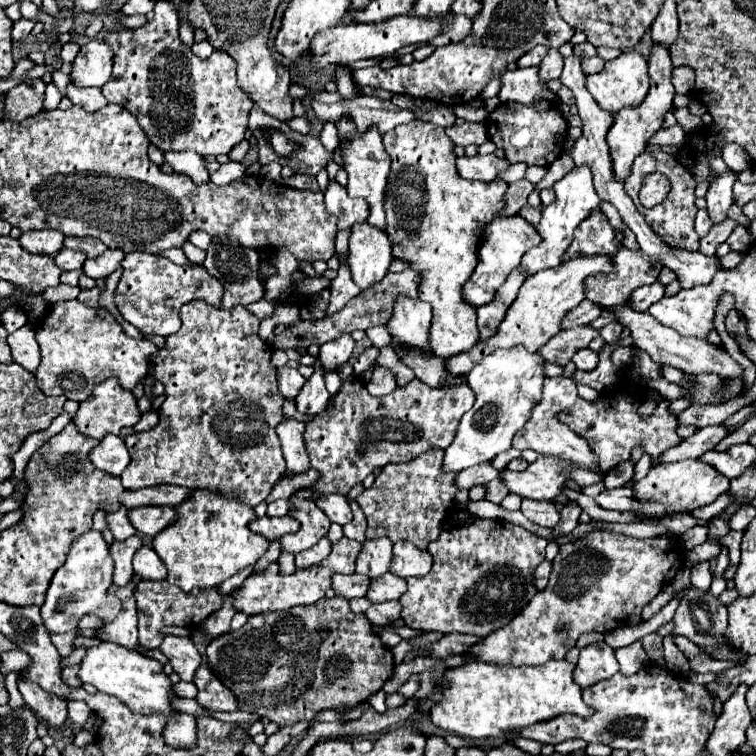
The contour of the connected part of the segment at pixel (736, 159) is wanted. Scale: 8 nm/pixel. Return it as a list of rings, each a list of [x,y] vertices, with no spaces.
[[[726,145],[724,149],[722,149],[722,159],[724,159],[724,163],[732,169],[732,171],[736,171],[736,173],[742,173],[746,167],[750,167],[750,157],[748,157],[748,153],[742,149],[742,147],[738,147],[738,145]]]

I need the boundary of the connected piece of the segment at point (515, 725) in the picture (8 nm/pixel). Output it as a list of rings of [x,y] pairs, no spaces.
[[[566,659],[548,661],[548,663],[536,665],[536,667],[496,667],[496,665],[482,663],[482,661],[468,663],[468,665],[456,667],[446,673],[450,685],[448,685],[448,689],[444,689],[444,699],[430,709],[430,719],[434,721],[434,725],[438,725],[440,729],[450,731],[454,735],[484,739],[484,737],[504,737],[506,733],[510,733],[514,729],[524,729],[534,723],[548,721],[548,719],[554,719],[554,717],[566,715],[566,713],[590,717],[592,707],[588,707],[582,701],[582,687],[578,683],[574,683],[572,673],[574,673],[574,665]]]

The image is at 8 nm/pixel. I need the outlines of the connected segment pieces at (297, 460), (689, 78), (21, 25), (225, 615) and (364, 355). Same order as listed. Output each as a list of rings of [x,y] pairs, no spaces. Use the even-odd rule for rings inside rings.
[[[284,419],[280,427],[276,427],[276,433],[282,443],[284,459],[286,459],[286,469],[292,473],[304,473],[308,471],[308,453],[304,447],[304,423],[298,419]]]
[[[678,67],[672,71],[672,85],[676,93],[690,93],[694,87],[694,71],[690,67]]]
[[[28,19],[16,21],[16,23],[14,23],[14,29],[12,29],[12,39],[14,39],[14,41],[24,41],[24,39],[30,35],[30,31],[32,31],[34,25],[36,25],[36,23],[34,23],[34,21],[28,21]]]
[[[226,595],[222,607],[220,607],[216,613],[212,613],[212,615],[202,623],[202,629],[208,633],[208,637],[214,639],[214,637],[224,635],[224,633],[230,631],[230,621],[232,621],[232,617],[234,617],[234,613],[236,613],[234,601],[236,601],[236,599],[234,599],[232,595]]]
[[[366,347],[354,361],[352,361],[352,367],[354,367],[354,375],[362,375],[364,371],[368,371],[372,365],[376,365],[376,355],[380,353],[378,347]]]

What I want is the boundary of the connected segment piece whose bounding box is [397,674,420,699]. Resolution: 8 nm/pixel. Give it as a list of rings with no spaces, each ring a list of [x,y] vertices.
[[[418,674],[412,675],[403,686],[397,691],[405,698],[409,699],[414,696],[420,686]]]

